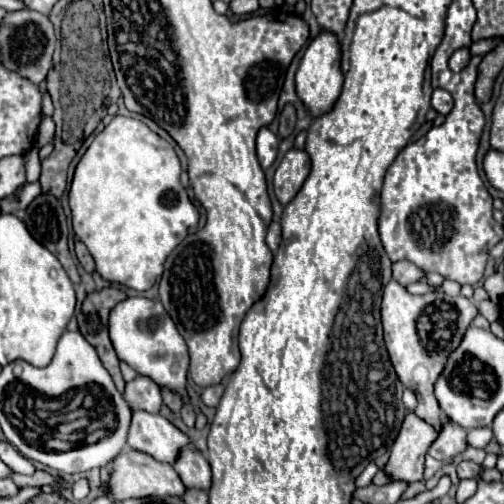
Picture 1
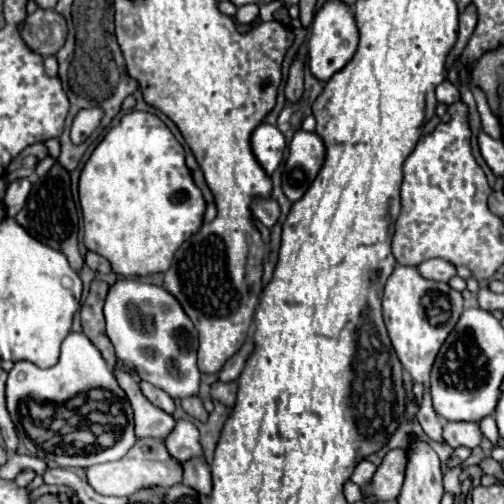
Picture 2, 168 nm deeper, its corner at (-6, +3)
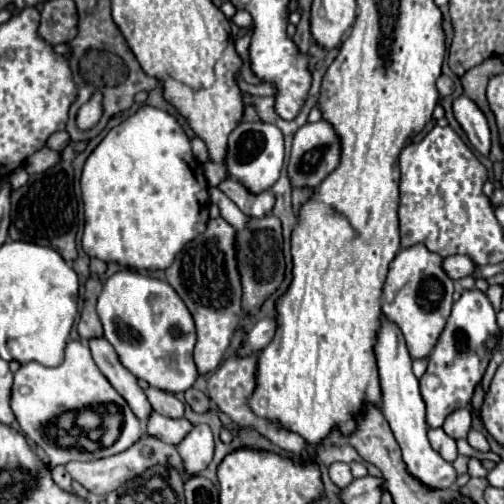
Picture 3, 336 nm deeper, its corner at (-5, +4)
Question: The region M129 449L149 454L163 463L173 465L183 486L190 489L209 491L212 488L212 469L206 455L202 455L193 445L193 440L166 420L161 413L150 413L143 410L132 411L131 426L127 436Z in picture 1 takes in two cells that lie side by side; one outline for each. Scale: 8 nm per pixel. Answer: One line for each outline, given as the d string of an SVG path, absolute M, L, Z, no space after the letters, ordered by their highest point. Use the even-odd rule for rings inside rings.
M138 410L132 411L127 445L129 449L145 452L151 458L173 465L181 450L193 445L193 440L160 412Z
M195 445L184 447L176 463L173 464L183 486L190 489L209 491L212 488L212 469L206 455L202 455Z

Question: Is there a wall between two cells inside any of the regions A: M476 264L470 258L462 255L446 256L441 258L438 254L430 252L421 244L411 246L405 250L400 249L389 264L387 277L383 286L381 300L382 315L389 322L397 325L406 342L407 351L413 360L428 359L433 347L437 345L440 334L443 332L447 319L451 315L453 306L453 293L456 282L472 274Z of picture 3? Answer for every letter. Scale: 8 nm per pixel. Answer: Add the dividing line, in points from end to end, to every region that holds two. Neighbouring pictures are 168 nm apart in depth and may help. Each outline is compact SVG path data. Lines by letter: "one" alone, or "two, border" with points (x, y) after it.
A: two, border (442, 259), (441, 267), (443, 271), (455, 282)

